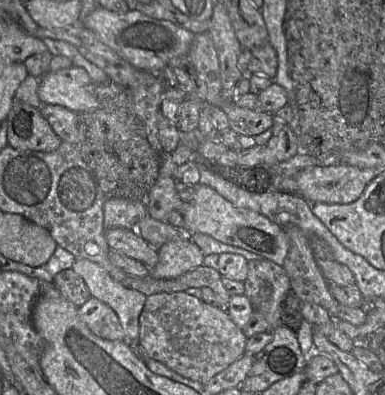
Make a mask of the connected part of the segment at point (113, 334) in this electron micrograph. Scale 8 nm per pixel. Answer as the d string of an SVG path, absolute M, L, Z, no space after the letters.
M90 297L78 307L78 314L96 336L111 341L126 339L117 314L98 299Z

